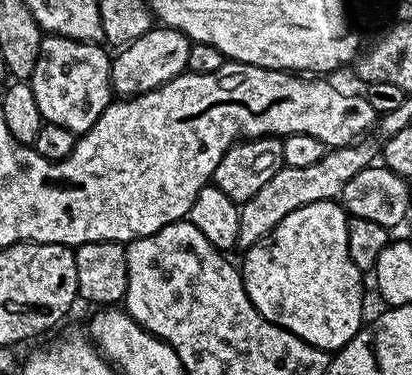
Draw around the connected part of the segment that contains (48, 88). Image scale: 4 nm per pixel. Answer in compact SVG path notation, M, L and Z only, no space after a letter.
M44 34L37 63L33 65L33 73L29 80L44 123L61 125L77 137L93 129L93 125L97 125L97 117L101 117L101 113L105 113L105 109L113 101L112 56L107 55L106 46L99 46L103 45L98 42L86 43L80 39Z

